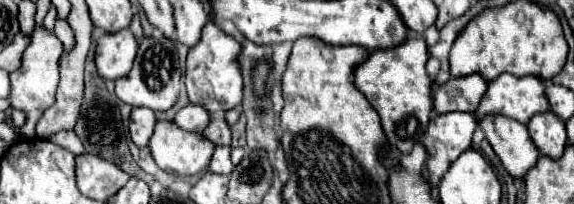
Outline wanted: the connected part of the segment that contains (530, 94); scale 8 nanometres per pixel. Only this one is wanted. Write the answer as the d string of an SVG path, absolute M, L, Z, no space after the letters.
M503 73L489 83L489 89L477 109L477 115L501 113L519 123L527 123L535 113L549 111L549 101L545 99L545 81L527 75L515 77Z

